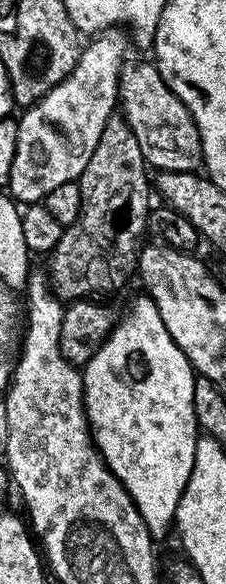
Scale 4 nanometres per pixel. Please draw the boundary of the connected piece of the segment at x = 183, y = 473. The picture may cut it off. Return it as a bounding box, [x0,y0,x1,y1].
[81,294,199,538]

